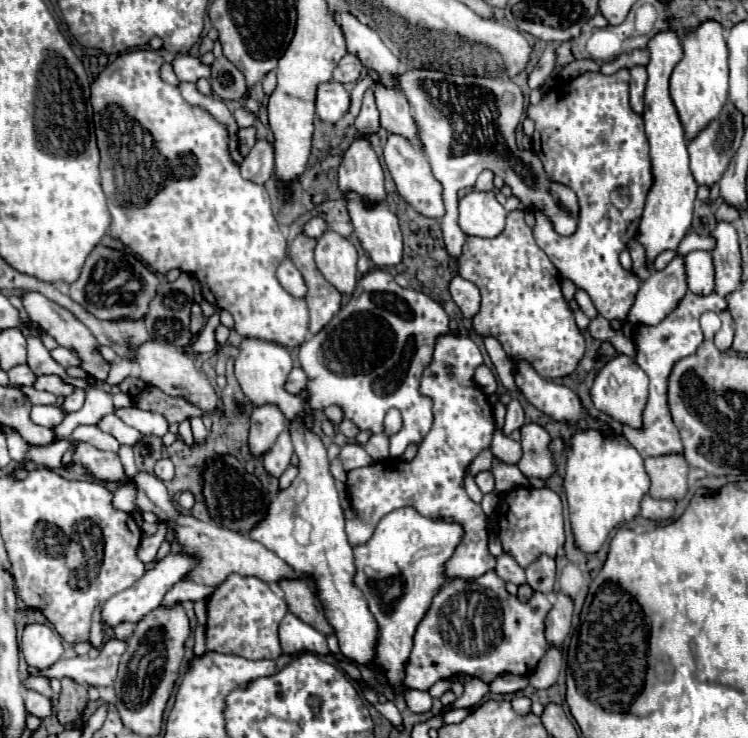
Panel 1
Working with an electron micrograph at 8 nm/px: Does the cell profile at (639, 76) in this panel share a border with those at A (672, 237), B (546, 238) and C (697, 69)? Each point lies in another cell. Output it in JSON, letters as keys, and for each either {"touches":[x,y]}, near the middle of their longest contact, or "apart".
{"A":{"touches":[644,90]},"B":{"touches":[629,95]},"C":"apart"}

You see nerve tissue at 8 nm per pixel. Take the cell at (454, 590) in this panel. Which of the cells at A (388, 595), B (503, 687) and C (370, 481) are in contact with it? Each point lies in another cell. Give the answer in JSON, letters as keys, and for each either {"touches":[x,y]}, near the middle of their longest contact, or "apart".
{"A":{"touches":[416,630]},"B":{"touches":[508,673]},"C":{"touches":[474,578]}}

